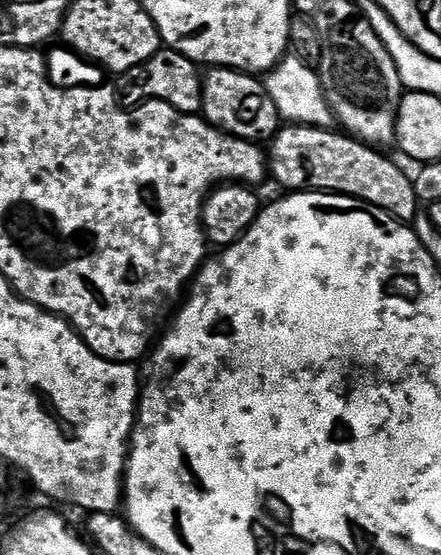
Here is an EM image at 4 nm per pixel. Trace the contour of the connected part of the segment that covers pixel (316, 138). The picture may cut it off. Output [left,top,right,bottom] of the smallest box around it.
[266,124,418,224]

